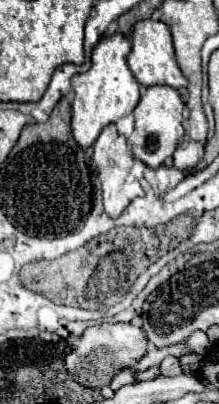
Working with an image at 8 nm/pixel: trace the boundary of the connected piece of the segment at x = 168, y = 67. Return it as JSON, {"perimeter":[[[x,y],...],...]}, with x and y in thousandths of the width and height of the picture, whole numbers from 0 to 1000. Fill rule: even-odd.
{"perimeter":[[[648,50],[612,64],[603,129],[584,139],[584,163],[594,163],[603,183],[621,188],[621,198],[667,218],[712,213],[712,208],[749,208],[749,213],[813,223],[813,218],[840,218],[858,208],[858,198],[840,193],[840,183],[804,153],[776,69],[731,50]]]}

